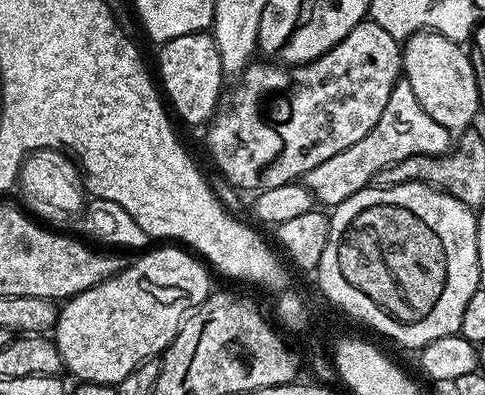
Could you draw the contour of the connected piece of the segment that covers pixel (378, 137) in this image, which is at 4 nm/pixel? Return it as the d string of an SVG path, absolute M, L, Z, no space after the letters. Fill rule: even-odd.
M400 78L392 90L392 98L388 98L388 106L384 106L384 114L380 114L380 122L376 122L376 126L372 126L372 130L368 130L368 134L360 138L360 142L348 146L348 150L340 150L340 154L332 154L332 158L320 162L320 166L312 166L304 183L319 205L333 206L370 187L376 173L396 162L404 162L404 158L444 156L451 148L451 129L440 126L440 122L433 120L424 106L416 102L416 94L409 82Z

